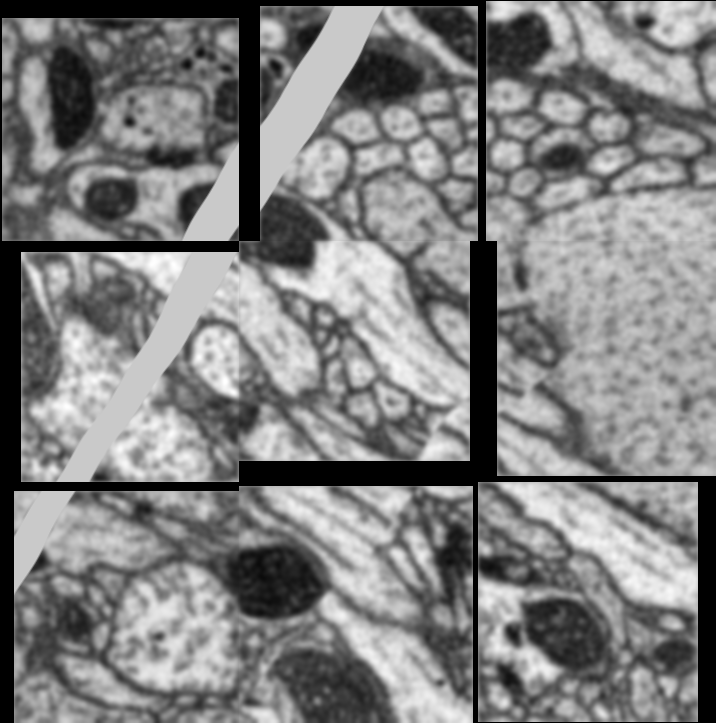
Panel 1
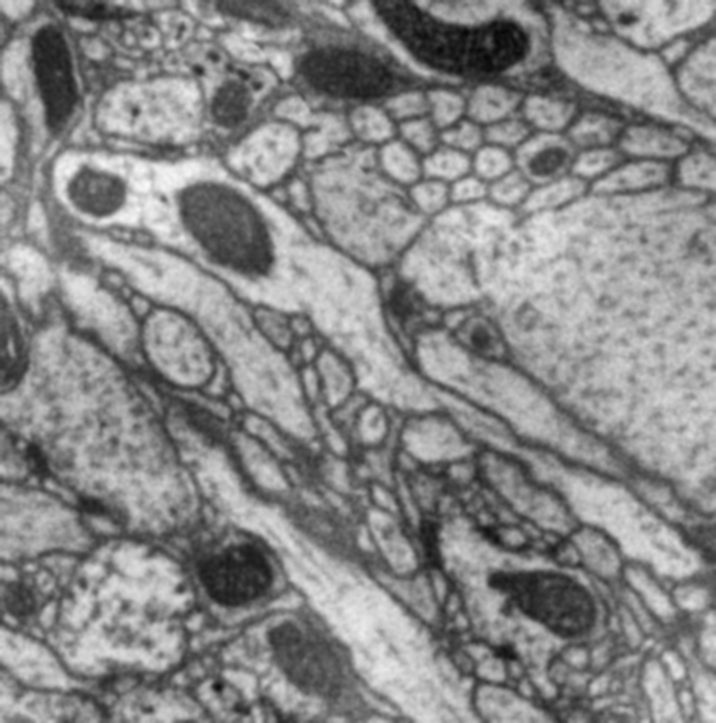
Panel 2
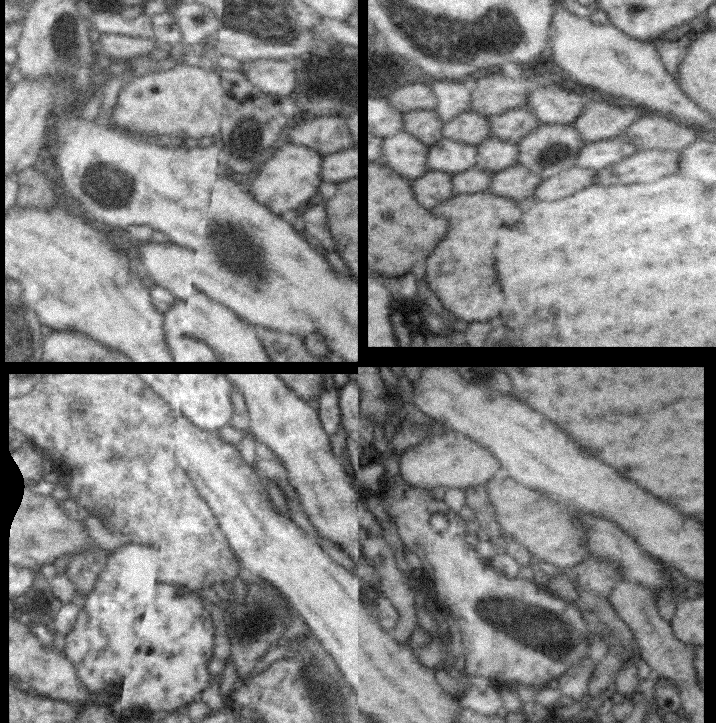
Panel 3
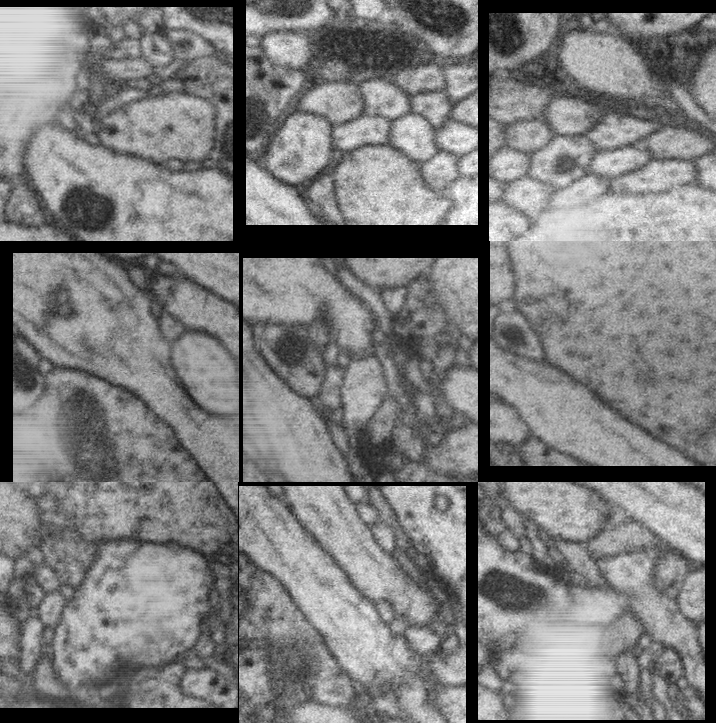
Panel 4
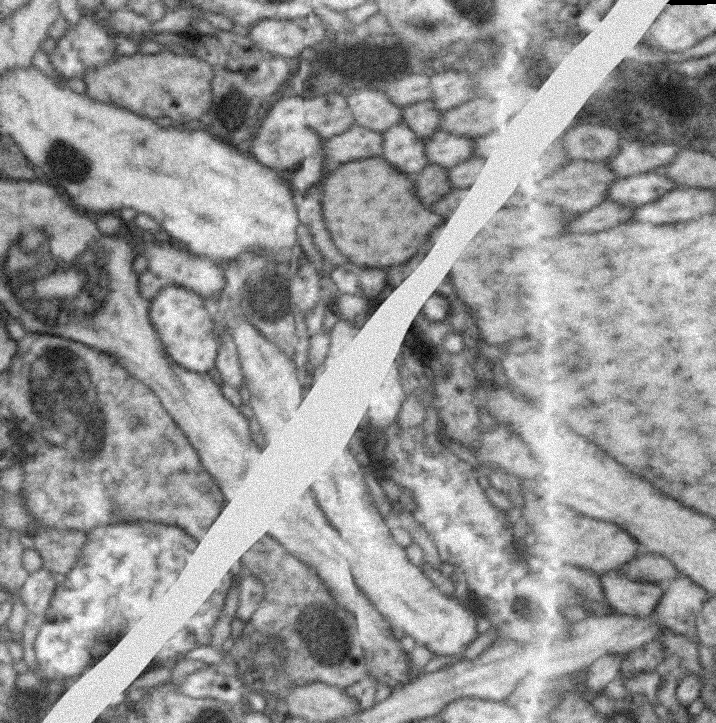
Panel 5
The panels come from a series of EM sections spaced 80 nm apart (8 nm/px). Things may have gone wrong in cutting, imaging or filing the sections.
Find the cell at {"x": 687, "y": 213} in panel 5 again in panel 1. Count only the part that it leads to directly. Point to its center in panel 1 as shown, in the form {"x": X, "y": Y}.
{"x": 664, "y": 172}

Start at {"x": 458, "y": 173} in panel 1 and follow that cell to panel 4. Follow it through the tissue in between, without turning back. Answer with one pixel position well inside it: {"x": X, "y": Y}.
{"x": 455, "y": 137}

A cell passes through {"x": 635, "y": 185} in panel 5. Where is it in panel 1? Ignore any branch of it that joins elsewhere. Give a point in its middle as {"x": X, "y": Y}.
{"x": 608, "y": 159}

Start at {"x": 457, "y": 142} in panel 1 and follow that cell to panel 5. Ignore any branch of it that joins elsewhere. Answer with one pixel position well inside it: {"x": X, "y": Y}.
{"x": 423, "y": 119}

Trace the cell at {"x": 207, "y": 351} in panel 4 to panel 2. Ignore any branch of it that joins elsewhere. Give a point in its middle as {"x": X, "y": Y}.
{"x": 172, "y": 343}

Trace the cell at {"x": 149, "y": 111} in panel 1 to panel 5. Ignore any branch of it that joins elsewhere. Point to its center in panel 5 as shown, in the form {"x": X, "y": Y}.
{"x": 175, "y": 87}

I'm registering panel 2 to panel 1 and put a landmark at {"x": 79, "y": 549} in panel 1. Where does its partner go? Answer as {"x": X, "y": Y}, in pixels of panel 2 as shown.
{"x": 32, "y": 533}

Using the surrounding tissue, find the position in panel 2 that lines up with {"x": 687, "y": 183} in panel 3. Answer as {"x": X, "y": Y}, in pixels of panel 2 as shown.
{"x": 691, "y": 190}

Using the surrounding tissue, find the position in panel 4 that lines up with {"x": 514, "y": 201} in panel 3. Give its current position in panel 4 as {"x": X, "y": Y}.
{"x": 518, "y": 211}

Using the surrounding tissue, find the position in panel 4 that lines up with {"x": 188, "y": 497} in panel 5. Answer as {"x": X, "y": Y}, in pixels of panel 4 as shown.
{"x": 202, "y": 518}

